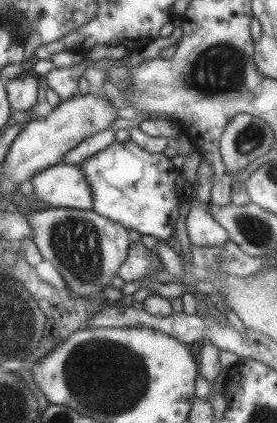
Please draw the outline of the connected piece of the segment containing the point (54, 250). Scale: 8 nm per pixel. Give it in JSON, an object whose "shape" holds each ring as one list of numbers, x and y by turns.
{"shape":[[52,206,26,215,33,230,32,240,39,248,43,260,51,263,61,274,71,294,79,298,95,297,112,285,132,245,129,230,92,210]]}

